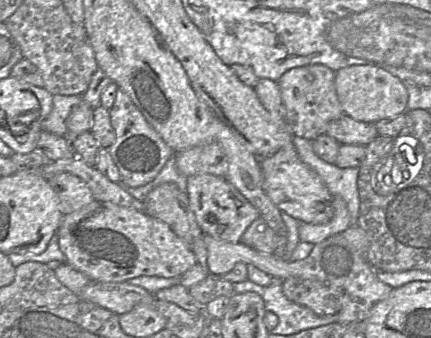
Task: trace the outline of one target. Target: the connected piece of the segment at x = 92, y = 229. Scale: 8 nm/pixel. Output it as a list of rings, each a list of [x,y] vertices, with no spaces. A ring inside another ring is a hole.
[[[93,199],[85,207],[63,215],[57,238],[66,262],[91,281],[122,283],[140,276],[180,277],[196,264],[192,251],[168,224],[142,210],[112,202]]]

